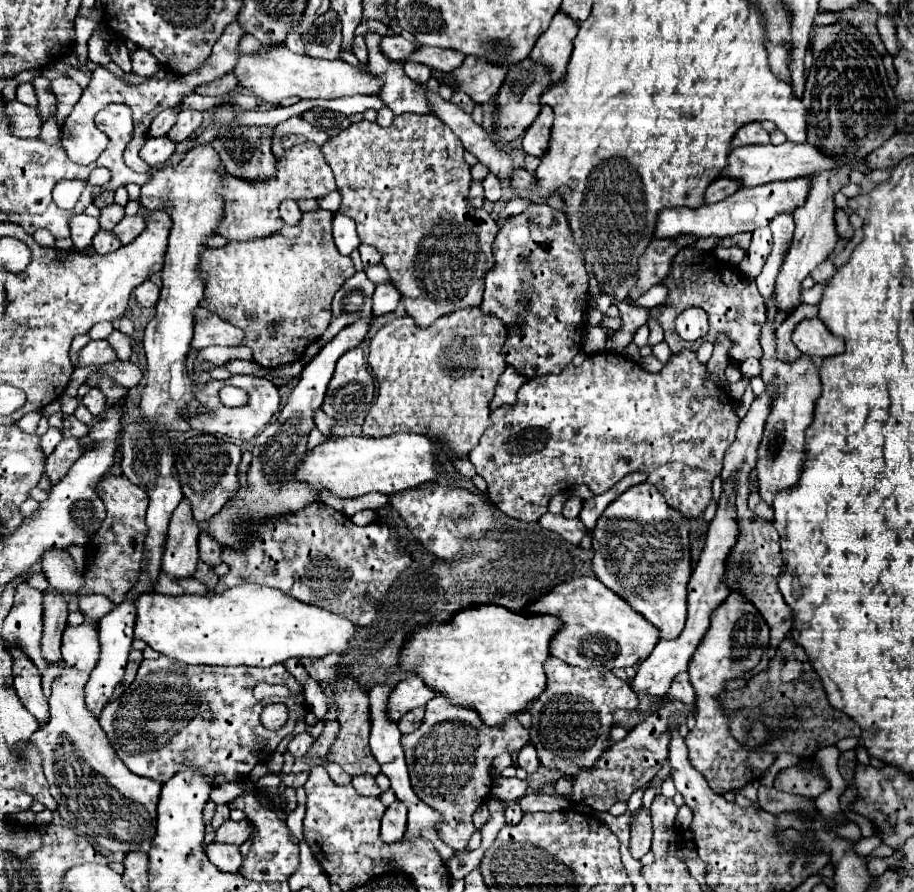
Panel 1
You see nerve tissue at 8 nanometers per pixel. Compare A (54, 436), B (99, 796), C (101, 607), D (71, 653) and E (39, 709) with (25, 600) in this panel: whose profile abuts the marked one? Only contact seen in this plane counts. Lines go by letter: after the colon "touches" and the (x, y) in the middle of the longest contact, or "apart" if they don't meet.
A: apart
B: touches (41, 632)
C: apart
D: apart
E: touches (27, 657)

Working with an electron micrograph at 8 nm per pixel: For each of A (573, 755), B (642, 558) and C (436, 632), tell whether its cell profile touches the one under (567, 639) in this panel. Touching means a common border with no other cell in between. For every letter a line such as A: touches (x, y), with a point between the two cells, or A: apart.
A: touches (579, 666)
B: touches (629, 605)
C: touches (557, 629)

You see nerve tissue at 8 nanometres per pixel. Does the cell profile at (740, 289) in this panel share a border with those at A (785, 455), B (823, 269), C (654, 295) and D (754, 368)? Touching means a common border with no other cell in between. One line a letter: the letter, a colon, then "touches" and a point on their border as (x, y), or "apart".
A: touches (760, 330)
B: apart
C: touches (665, 296)
D: touches (750, 357)

